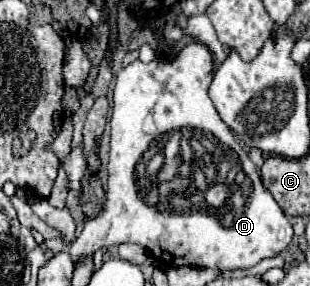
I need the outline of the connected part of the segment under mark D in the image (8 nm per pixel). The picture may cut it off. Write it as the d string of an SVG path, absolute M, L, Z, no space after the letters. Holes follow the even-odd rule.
M189 42L185 48L177 52L177 56L171 62L153 60L149 64L143 64L135 60L127 68L123 68L117 76L115 90L113 90L113 114L111 114L111 150L109 150L109 180L107 180L107 192L105 192L105 206L101 214L93 220L89 220L79 234L79 238L69 246L69 254L73 262L77 262L81 256L91 256L97 248L109 248L123 242L141 244L147 248L157 260L165 262L167 266L205 266L205 268L219 268L219 270L235 270L235 268L251 268L259 264L263 258L277 256L281 250L285 250L293 238L293 228L275 202L275 198L263 188L261 178L253 162L249 160L247 152L241 150L239 142L231 134L231 130L223 124L217 110L213 108L211 98L207 96L207 88L213 78L213 56L209 48L201 42ZM181 128L199 128L199 130L213 130L213 136L229 146L243 170L243 178L237 184L211 184L203 192L203 204L205 206L193 206L189 200L189 180L183 176L175 176L173 180L159 180L159 178L141 178L141 172L137 172L137 164L149 150L149 146L163 134L149 134L147 130L181 130Z

